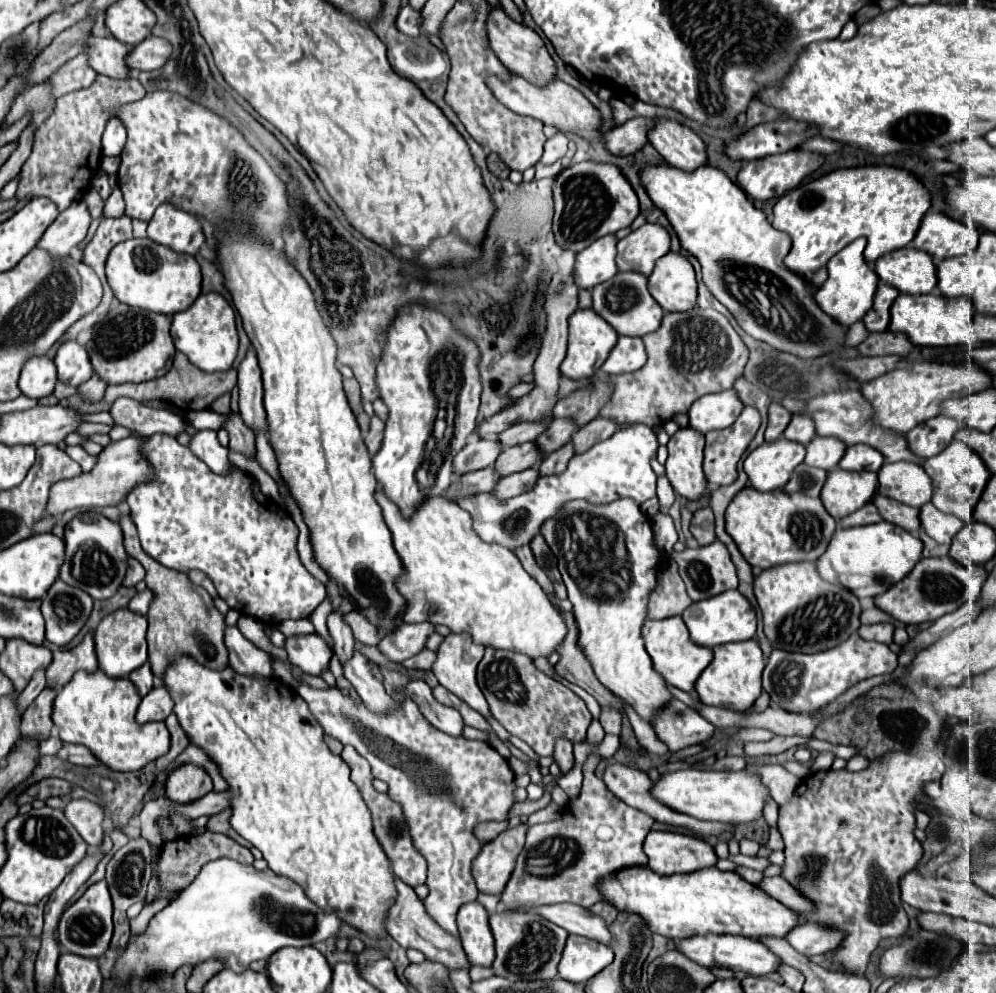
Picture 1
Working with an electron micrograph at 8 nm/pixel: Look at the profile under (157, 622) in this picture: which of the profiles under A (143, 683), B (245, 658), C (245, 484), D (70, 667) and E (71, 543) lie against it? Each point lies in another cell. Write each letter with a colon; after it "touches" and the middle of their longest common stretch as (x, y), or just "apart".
A: touches (152, 671)
B: touches (226, 647)
C: touches (147, 553)
D: apart
E: touches (122, 539)

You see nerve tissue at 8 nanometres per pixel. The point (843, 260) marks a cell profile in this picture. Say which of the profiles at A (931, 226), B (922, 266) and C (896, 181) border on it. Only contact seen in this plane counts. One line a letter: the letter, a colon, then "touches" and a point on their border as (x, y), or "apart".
A: apart
B: touches (875, 272)
C: touches (847, 244)

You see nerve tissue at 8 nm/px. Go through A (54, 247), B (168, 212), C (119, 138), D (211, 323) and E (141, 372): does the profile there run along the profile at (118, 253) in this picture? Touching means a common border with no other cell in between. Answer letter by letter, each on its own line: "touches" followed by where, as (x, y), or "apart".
A: apart
B: touches (169, 248)
C: apart
D: touches (188, 307)
E: touches (143, 309)

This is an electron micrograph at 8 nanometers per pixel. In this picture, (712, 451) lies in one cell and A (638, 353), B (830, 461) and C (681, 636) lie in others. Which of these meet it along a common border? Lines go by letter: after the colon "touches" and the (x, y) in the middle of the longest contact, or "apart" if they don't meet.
A: apart
B: apart
C: apart

